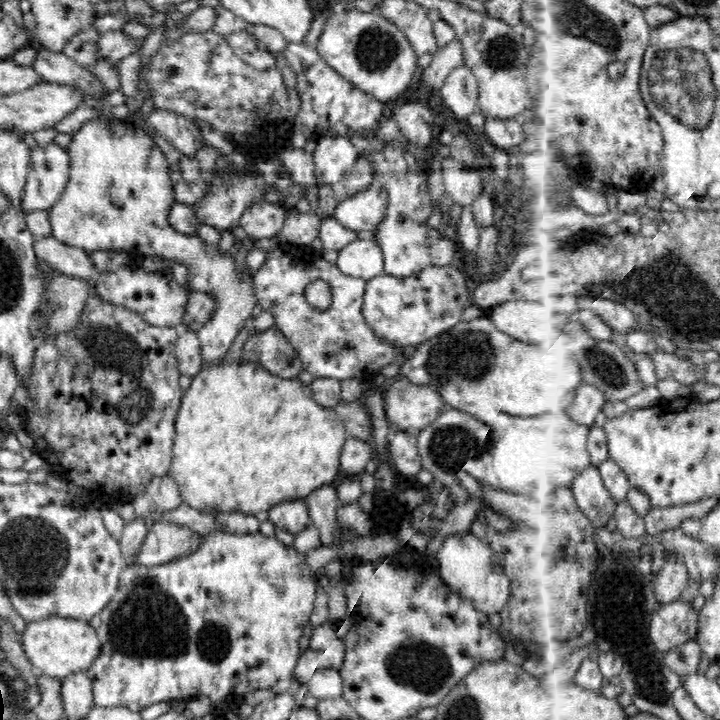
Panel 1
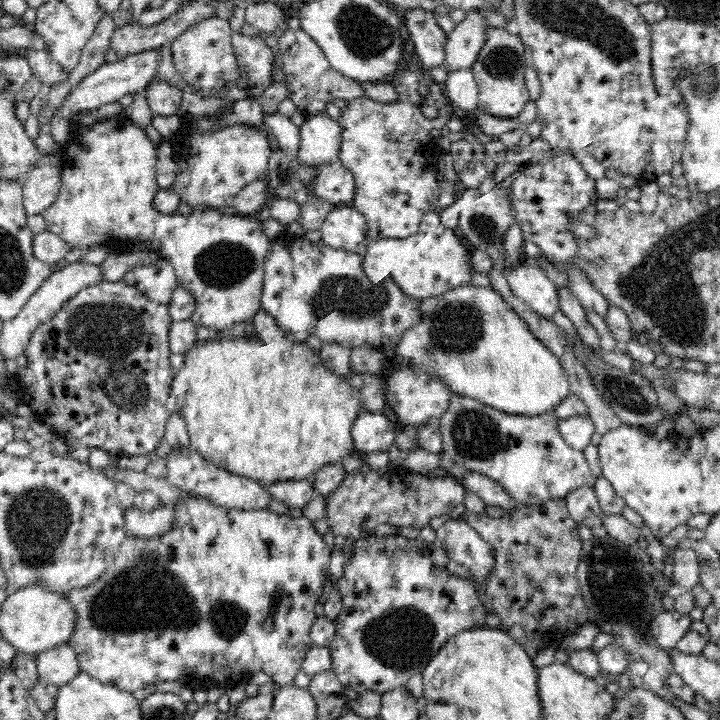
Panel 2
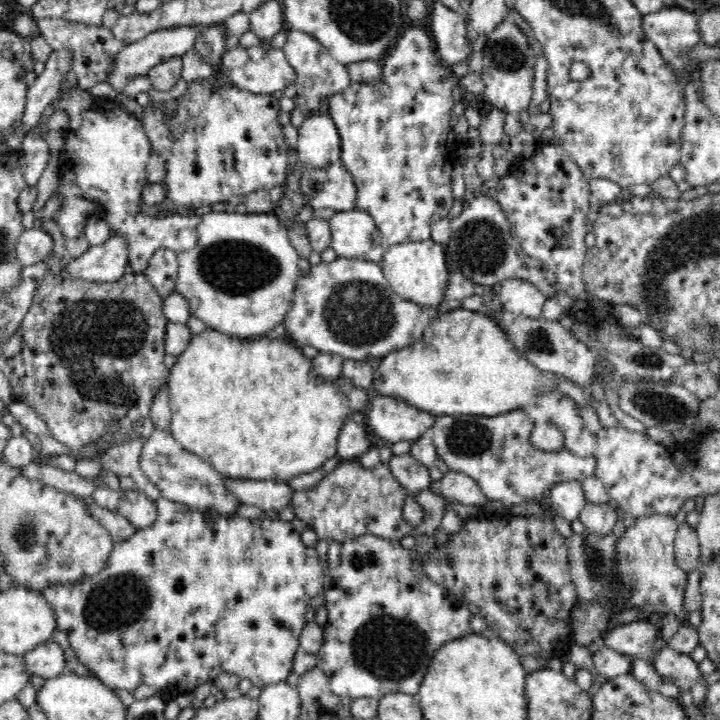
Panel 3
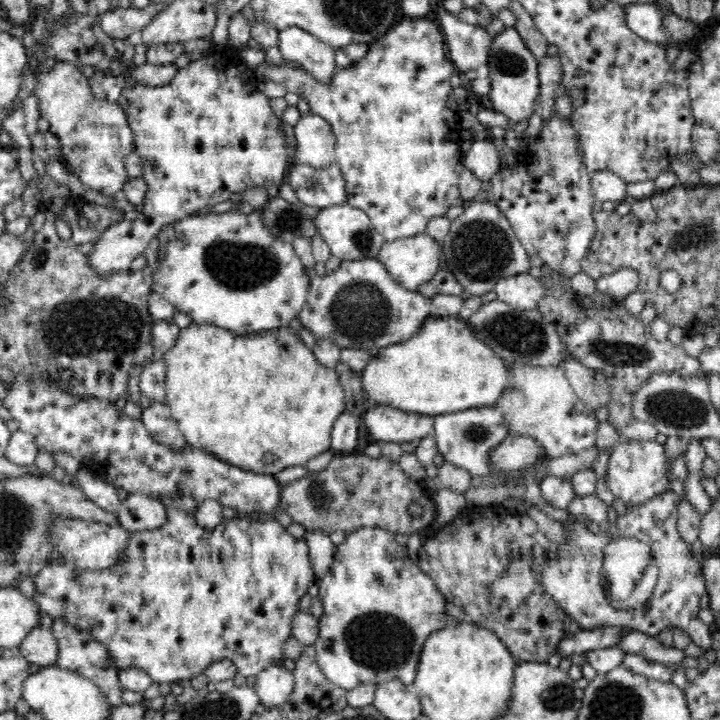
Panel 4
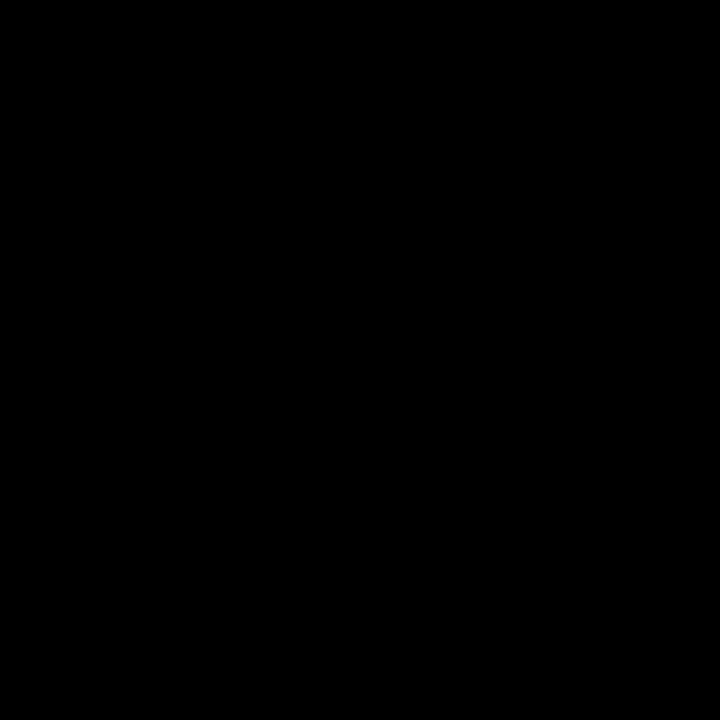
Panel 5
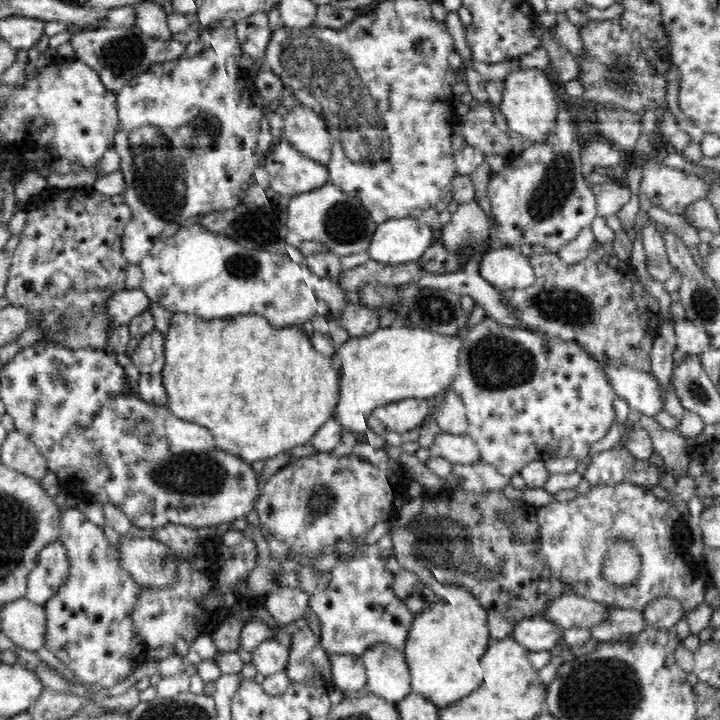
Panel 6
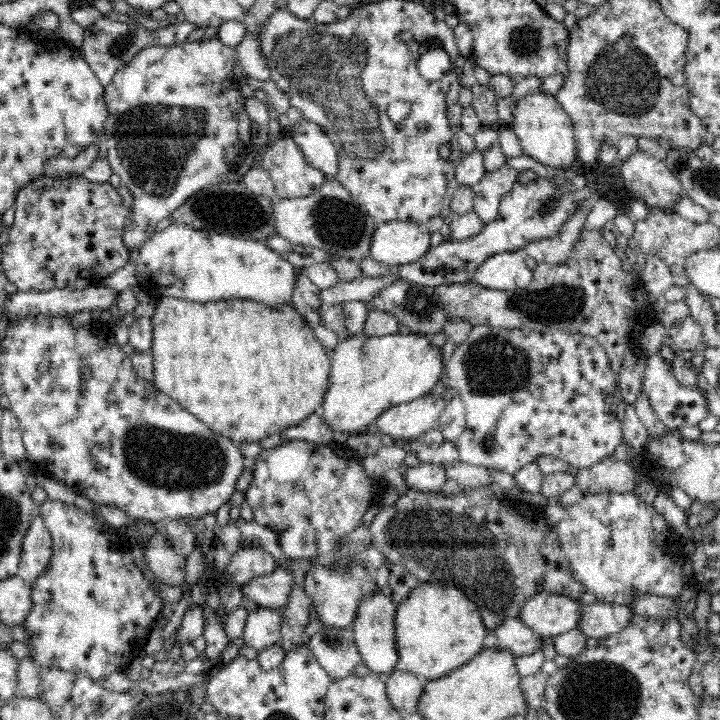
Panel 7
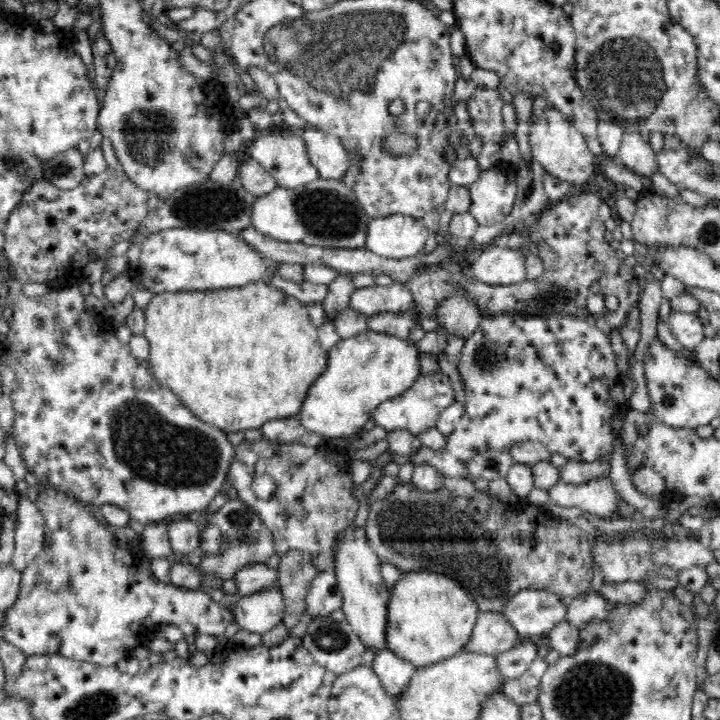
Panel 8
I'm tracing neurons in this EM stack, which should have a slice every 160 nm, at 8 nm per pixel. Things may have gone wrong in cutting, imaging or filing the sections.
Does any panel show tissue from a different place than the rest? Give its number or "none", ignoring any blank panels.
none

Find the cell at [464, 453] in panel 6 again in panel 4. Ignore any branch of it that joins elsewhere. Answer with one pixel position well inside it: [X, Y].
[515, 452]

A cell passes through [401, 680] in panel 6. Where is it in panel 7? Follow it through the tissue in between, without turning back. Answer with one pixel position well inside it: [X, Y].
[374, 626]

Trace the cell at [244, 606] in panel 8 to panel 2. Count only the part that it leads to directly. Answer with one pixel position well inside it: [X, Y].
[293, 712]

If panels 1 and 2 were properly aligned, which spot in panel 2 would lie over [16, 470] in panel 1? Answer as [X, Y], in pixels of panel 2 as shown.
[19, 447]

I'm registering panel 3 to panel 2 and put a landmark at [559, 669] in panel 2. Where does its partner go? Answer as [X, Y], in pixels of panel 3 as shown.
[558, 682]

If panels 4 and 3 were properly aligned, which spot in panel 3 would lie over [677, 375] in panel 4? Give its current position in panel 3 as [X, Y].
[677, 375]

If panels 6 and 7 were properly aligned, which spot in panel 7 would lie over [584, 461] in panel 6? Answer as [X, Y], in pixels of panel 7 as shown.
[588, 469]

